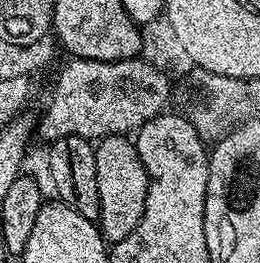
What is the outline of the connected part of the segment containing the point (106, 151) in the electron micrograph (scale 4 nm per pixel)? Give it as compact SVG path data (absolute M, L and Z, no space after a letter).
M108 135L95 144L96 164L98 165L98 201L100 218L98 226L104 242L114 245L130 233L142 221L146 209L148 174L142 165L135 142L128 135Z

